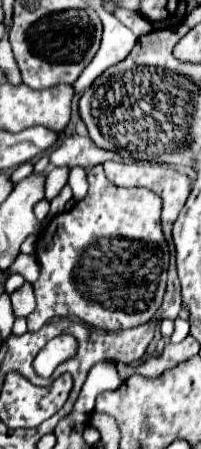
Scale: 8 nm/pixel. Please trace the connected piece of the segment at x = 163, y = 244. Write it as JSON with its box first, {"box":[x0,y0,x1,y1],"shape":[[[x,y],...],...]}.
{"box":[27,165,169,331],"shape":[[[101,165],[87,171],[89,193],[71,211],[59,213],[51,219],[45,233],[37,241],[37,259],[41,267],[39,279],[33,283],[37,307],[27,315],[27,329],[39,331],[43,323],[53,317],[77,317],[97,329],[131,329],[147,323],[161,305],[167,269],[169,245],[161,231],[161,197],[145,187],[117,187],[113,185]]]}

